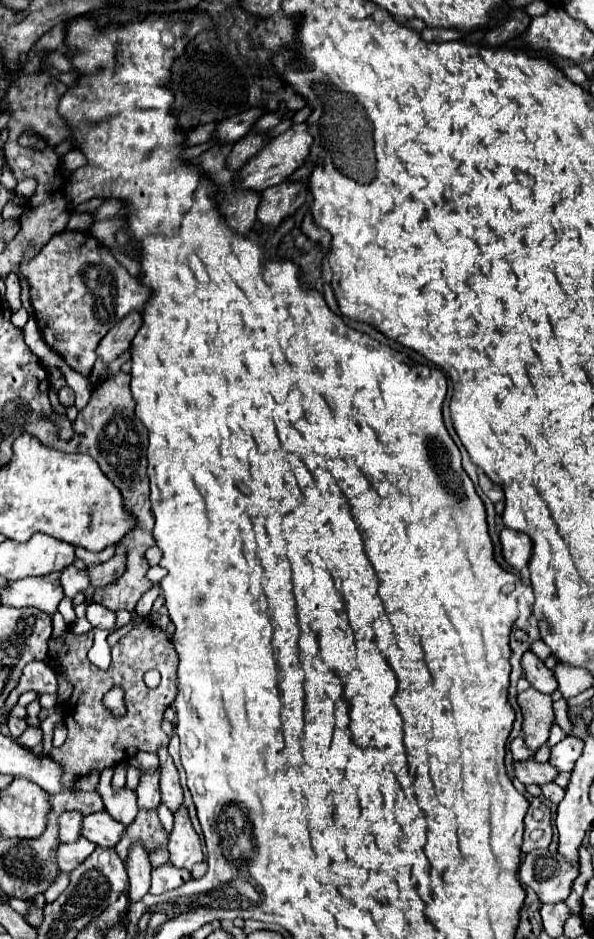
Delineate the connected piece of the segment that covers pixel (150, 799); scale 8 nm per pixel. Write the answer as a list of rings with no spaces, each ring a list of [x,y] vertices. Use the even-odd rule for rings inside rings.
[[[144,773],[140,785],[136,789],[138,809],[156,809],[160,805],[160,791],[158,791],[158,773]]]

